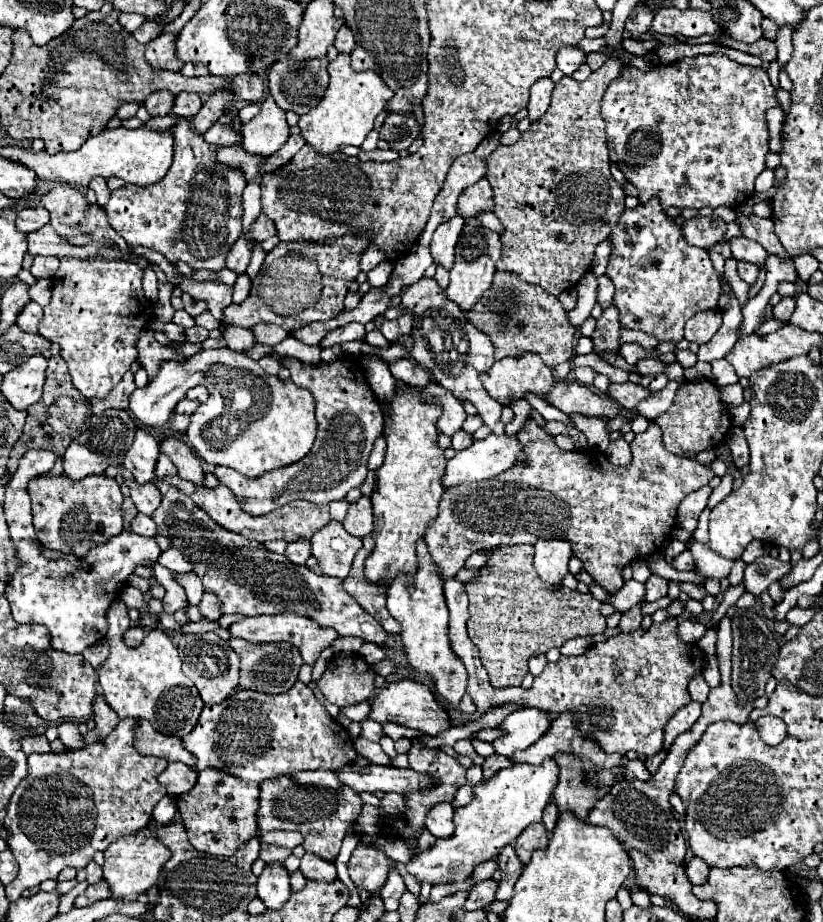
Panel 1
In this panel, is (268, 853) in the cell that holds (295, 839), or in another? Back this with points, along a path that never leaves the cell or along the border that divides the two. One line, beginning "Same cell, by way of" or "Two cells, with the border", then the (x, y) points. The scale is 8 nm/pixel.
Two cells, with the border (260, 843), (274, 844), (275, 846), (288, 848), (292, 851)

